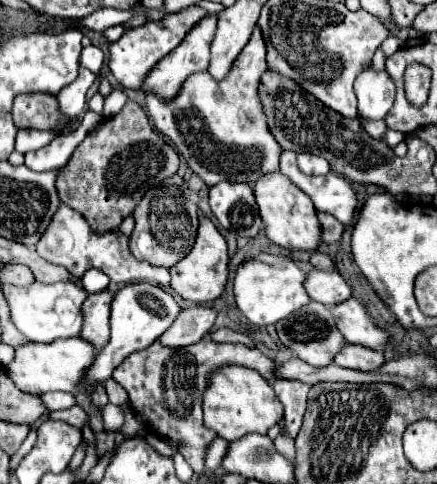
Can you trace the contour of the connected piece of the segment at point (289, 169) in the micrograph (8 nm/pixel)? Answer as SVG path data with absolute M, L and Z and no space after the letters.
M295 152L281 154L281 174L285 174L315 204L319 212L327 212L341 220L345 226L355 222L355 212L359 210L355 190L351 182L339 174L329 172L327 176L303 176L297 168Z

